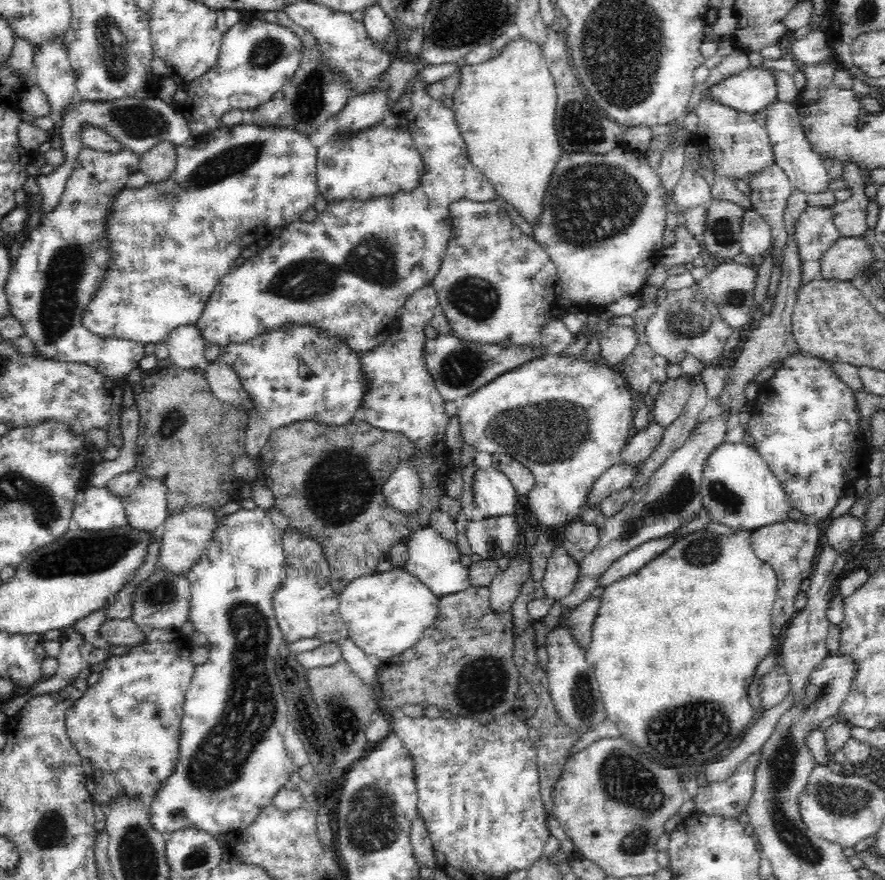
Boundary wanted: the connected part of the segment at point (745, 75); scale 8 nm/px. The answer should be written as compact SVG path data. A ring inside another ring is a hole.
M749 67L708 88L710 99L718 99L724 106L754 114L766 109L776 99L774 71Z

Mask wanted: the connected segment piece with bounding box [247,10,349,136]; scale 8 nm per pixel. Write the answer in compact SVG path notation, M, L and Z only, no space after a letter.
M283 10L272 12L253 11L251 18L257 18L268 23L278 24L289 28L298 35L303 46L302 60L294 76L264 104L256 106L247 114L247 121L264 128L292 128L297 133L310 136L318 126L322 126L332 116L336 116L348 102L349 86L341 76L333 76L333 72L319 60L317 42L313 34L302 26L298 26L288 18Z

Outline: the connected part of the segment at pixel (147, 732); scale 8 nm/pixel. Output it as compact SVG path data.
M145 629L147 636L138 646L122 656L110 655L101 670L102 676L67 713L67 730L80 757L90 760L94 770L96 786L108 792L94 792L95 804L103 807L116 804L116 800L151 800L171 776L179 756L179 738L186 692L189 690L196 666L190 660L194 645L190 636L179 630Z

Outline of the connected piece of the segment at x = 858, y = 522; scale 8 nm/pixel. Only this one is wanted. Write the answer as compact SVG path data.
M850 511L846 512L831 522L827 529L828 545L840 554L847 555L848 550L865 536L866 523L863 518L853 516Z

